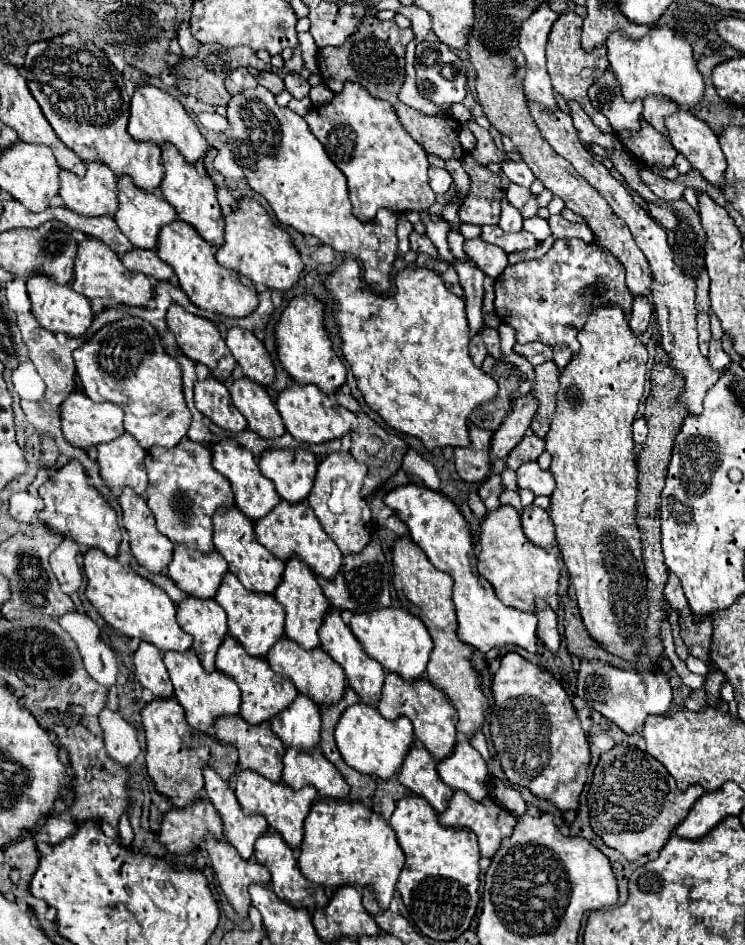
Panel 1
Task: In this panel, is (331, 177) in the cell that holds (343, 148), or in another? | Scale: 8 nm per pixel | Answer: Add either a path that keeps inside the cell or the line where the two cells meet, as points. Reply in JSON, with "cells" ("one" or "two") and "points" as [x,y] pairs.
{"cells":"two","points":[[304,117],[311,132],[314,133],[318,141],[324,146],[328,157],[332,159],[336,167],[346,176],[353,214],[363,222]]}

